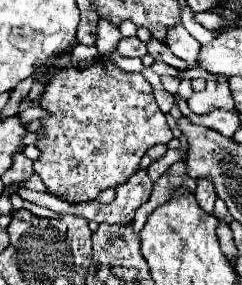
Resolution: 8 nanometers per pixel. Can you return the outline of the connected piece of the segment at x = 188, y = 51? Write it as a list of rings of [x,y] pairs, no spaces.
[[[182,25],[170,27],[170,29],[166,31],[166,41],[164,41],[164,43],[168,45],[168,49],[170,49],[176,57],[184,59],[190,67],[196,65],[198,51],[200,51],[200,43],[198,43]]]

